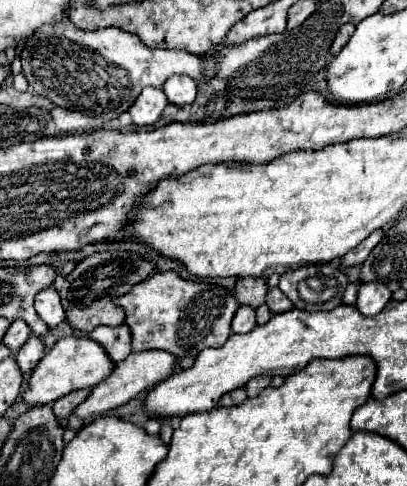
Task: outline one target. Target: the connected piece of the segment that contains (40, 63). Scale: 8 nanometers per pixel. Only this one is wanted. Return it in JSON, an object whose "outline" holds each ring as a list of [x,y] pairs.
{"outline":[[[68,16],[40,26],[26,40],[20,58],[22,74],[36,94],[46,96],[60,108],[102,120],[118,118],[134,104],[142,88],[160,88],[172,74],[186,74],[200,86],[204,84],[200,56],[182,50],[150,50],[138,36],[120,28],[80,30]]]}

